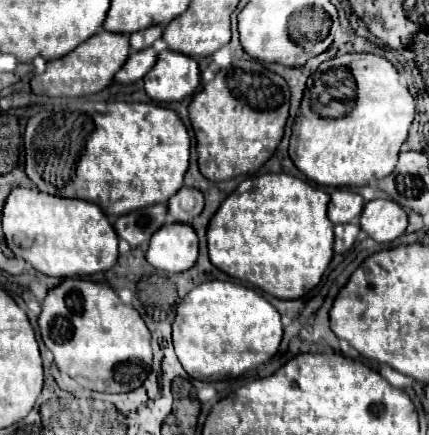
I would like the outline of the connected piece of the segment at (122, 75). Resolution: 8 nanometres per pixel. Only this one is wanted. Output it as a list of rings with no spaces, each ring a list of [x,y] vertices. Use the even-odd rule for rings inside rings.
[[[151,47],[137,51],[137,53],[131,53],[127,63],[115,75],[115,83],[127,85],[127,83],[135,83],[135,81],[143,79],[143,75],[155,65],[155,59],[157,59],[157,53]]]

